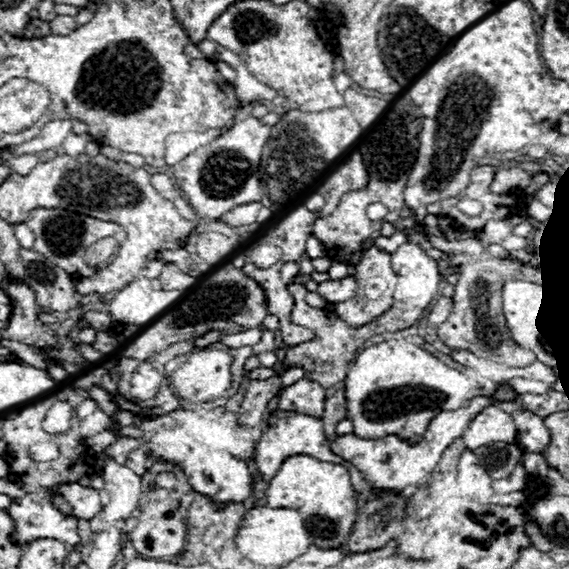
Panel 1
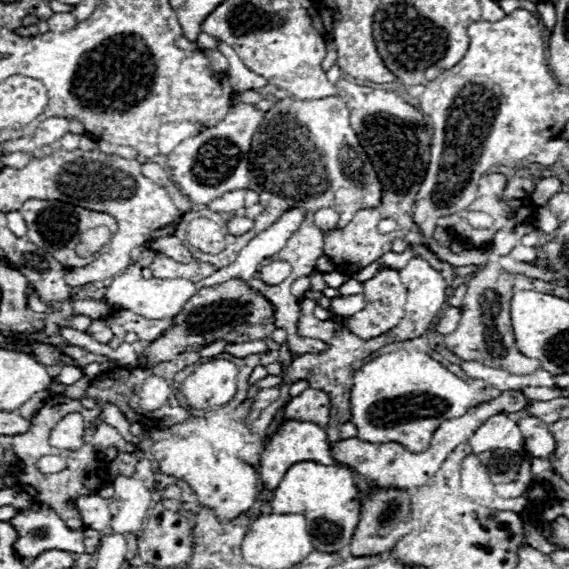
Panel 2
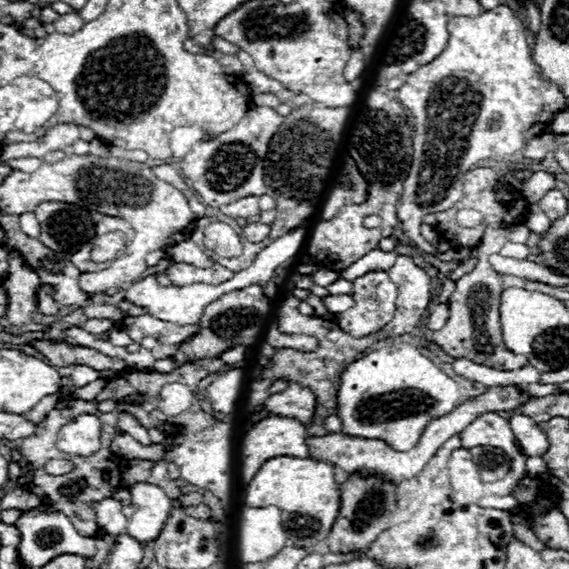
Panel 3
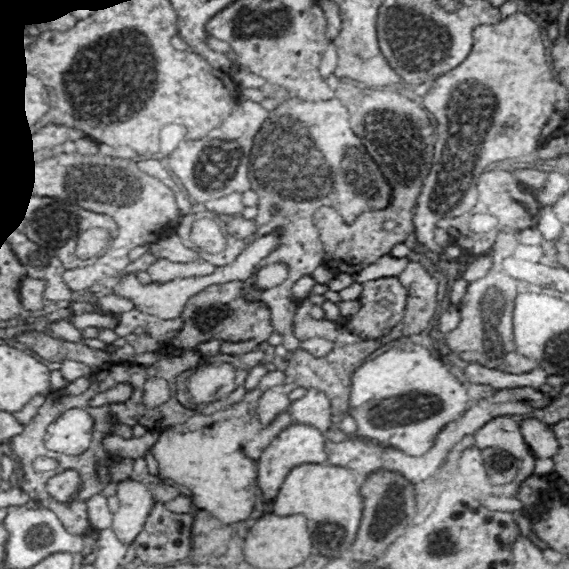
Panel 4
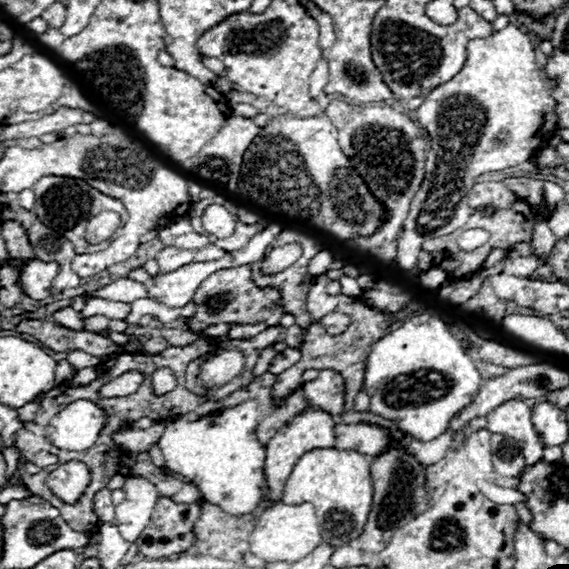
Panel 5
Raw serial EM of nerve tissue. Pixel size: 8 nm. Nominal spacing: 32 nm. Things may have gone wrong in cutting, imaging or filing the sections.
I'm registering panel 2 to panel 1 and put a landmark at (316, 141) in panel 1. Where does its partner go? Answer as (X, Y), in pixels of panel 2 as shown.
(306, 127)

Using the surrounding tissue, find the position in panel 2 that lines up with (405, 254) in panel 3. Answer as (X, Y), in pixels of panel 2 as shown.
(417, 257)

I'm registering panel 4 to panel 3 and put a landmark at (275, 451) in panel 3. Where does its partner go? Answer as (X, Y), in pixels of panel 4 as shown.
(298, 458)

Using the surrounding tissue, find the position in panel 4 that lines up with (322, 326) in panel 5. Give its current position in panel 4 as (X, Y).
(307, 349)

